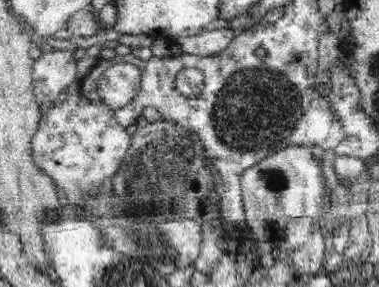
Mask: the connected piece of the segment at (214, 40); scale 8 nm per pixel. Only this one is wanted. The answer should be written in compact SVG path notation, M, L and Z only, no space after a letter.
M228 27L208 28L202 34L180 37L175 40L175 43L180 47L183 54L214 56L221 54L226 48L230 47L236 33Z

